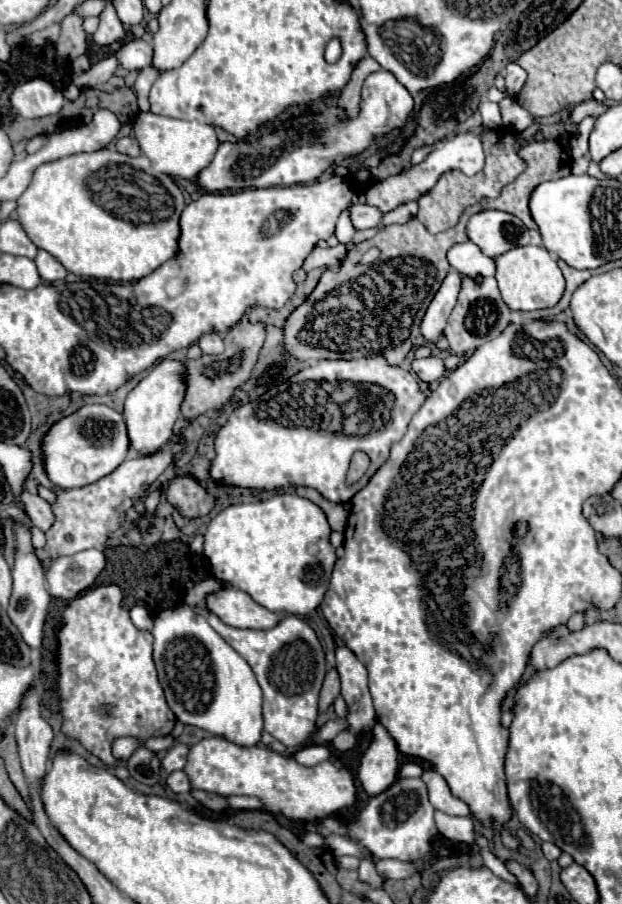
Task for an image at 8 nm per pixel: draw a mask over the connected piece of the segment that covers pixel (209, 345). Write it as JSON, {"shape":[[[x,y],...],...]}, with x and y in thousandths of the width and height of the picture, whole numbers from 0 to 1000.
{"shape":[[[346,366],[339,368],[330,368],[323,375],[320,375],[320,384],[326,390],[355,390],[359,388],[359,375],[355,371],[349,371]]]}

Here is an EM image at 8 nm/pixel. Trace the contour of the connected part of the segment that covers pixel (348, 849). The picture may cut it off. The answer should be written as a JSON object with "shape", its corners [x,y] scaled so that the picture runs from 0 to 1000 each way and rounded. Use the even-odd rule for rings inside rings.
{"shape":[[[529,924],[523,928],[523,937],[535,944],[535,946],[571,946],[571,948],[584,948],[584,946],[593,946],[596,944],[580,937],[580,935],[571,935],[564,928],[558,926],[548,926],[548,924]]]}

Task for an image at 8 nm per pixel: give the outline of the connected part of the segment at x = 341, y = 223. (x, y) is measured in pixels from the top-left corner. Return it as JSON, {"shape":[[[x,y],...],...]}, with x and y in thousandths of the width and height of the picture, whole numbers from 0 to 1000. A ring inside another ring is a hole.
{"shape":[[[558,231],[548,236],[545,244],[542,244],[542,253],[539,253],[539,262],[545,264],[548,271],[558,273],[558,278],[571,275],[571,269],[568,269],[568,260],[571,260],[571,251],[564,249],[561,244],[561,238],[558,238]]]}

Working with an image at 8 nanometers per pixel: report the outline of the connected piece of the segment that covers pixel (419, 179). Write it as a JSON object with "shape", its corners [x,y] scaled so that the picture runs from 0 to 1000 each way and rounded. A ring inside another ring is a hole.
{"shape":[[[757,147],[728,149],[709,163],[696,165],[683,174],[683,178],[677,178],[674,183],[658,183],[645,191],[629,194],[619,200],[609,200],[609,202],[596,205],[590,209],[590,225],[606,229],[609,233],[632,233],[635,229],[641,229],[641,227],[648,227],[654,222],[670,222],[680,213],[686,213],[703,202],[703,196],[709,196],[709,191],[715,191],[722,187],[738,187],[748,194],[764,194],[764,191],[770,191],[777,187],[777,180],[780,180],[780,169],[777,169],[773,156],[764,149],[757,149]]]}

